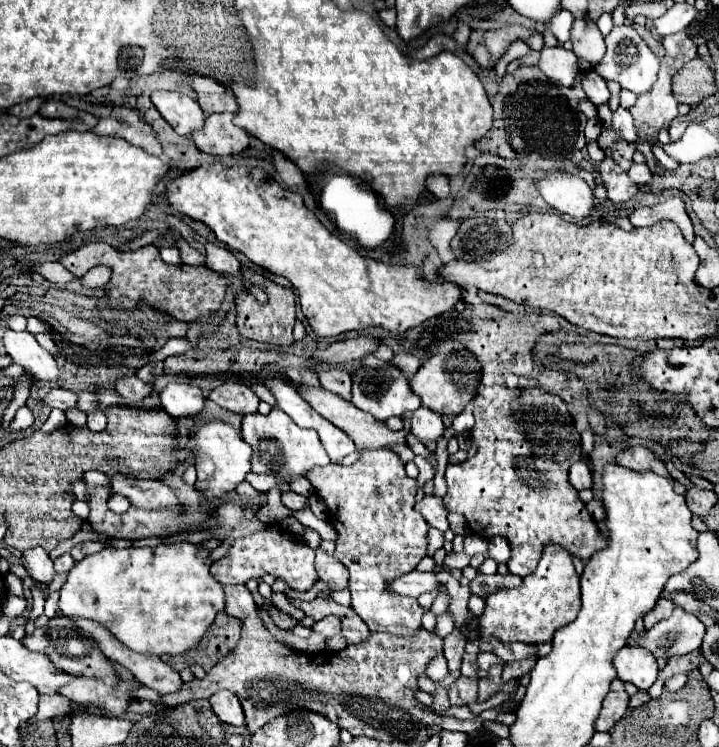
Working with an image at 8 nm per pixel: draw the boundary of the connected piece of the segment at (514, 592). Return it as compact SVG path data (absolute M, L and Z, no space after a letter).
M549 545L533 573L523 577L523 583L513 589L499 589L487 597L485 613L479 617L481 647L479 651L491 651L487 637L501 641L521 641L529 645L551 643L553 633L559 627L569 625L581 609L579 575L571 563L571 557L559 545Z

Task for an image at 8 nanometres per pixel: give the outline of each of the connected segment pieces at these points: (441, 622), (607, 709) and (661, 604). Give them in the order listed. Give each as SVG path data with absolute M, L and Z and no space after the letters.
M445 611L445 613L441 613L439 617L437 617L437 625L435 625L435 629L433 629L433 633L437 635L437 637L447 637L451 631L455 629L455 621L453 621L453 613L449 613L449 611Z
M609 691L603 701L601 715L595 721L595 729L609 731L623 717L627 707L629 707L629 695L625 691Z
M659 599L657 601L657 605L655 605L655 609L649 613L649 617L645 619L645 629L651 629L653 625L657 625L661 619L667 619L669 615L671 615L671 611L673 611L673 603L669 601L669 599Z

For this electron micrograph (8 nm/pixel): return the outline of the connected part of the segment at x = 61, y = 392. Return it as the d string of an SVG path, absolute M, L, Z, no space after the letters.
M55 387L51 389L43 399L39 399L41 405L47 405L47 407L57 407L57 409L69 409L69 407L75 407L77 403L77 397L73 391L67 391L67 389L61 389L61 387Z

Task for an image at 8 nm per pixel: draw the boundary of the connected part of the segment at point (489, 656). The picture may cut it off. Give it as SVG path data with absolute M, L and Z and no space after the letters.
M486 652L478 654L476 663L480 669L485 671L487 671L489 667L496 664L501 664L503 669L505 668L505 665L507 665L506 662L504 662L502 659L500 660L494 653Z

